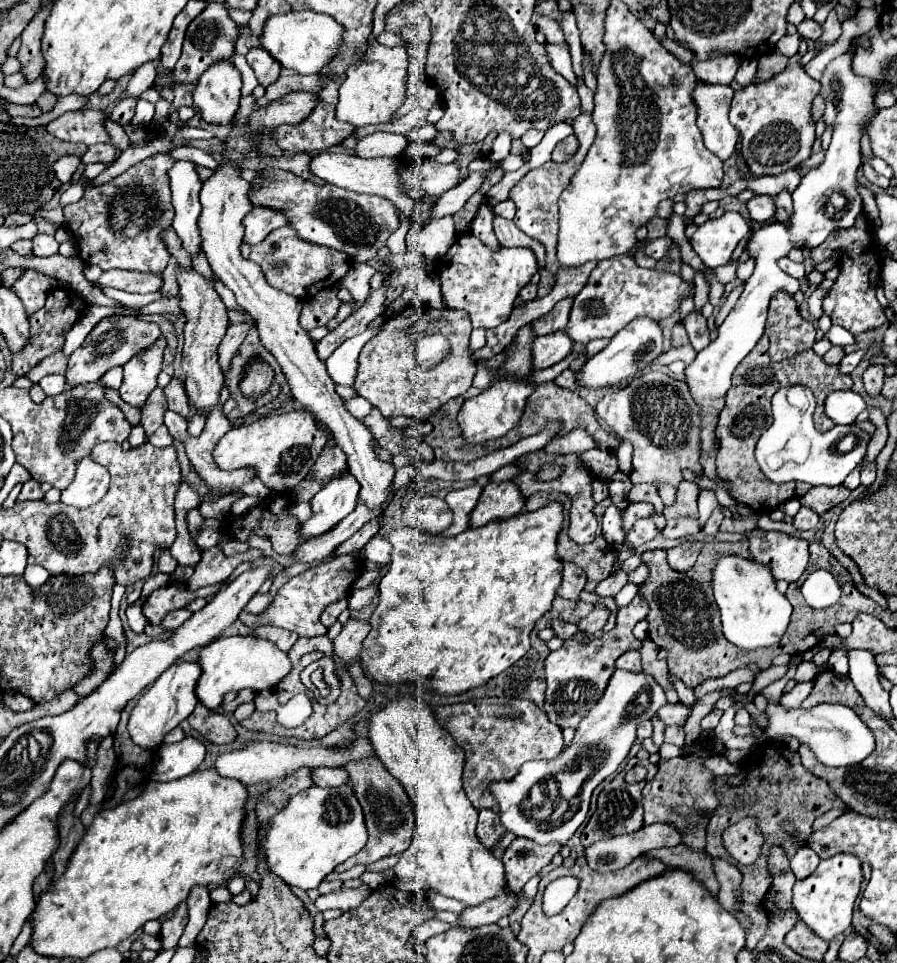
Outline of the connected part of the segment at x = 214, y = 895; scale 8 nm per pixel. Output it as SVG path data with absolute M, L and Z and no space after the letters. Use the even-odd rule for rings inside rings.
M216 886L216 888L212 888L210 890L210 900L214 902L214 904L218 904L218 902L230 902L232 900L232 894L226 890L226 886Z

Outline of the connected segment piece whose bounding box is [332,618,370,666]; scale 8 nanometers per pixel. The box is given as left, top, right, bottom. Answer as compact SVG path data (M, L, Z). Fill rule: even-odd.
M350 618L342 626L342 632L334 638L332 644L334 644L336 656L342 658L344 666L360 658L360 646L362 646L362 640L368 636L368 632L370 632L370 624L356 618Z

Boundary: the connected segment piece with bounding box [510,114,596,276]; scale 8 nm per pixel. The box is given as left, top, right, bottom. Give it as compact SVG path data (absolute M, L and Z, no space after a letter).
M580 114L574 122L574 130L576 130L576 138L580 142L580 148L576 152L576 156L572 156L568 162L558 164L558 162L546 162L544 166L530 170L510 192L510 198L516 202L516 210L520 214L520 220L514 220L514 224L528 236L536 238L538 242L544 244L546 248L546 270L556 276L560 264L556 260L556 244L558 244L558 198L562 194L562 190L570 184L572 176L578 172L580 164L586 158L588 148L592 146L594 138L596 138L596 126L592 122L590 114Z

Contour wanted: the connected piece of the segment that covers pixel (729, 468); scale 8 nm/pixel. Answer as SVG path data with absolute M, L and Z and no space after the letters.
M762 336L756 348L740 362L740 366L734 370L732 376L732 388L726 394L726 406L720 412L716 436L720 440L720 452L716 458L716 474L718 478L728 484L730 496L736 498L740 504L746 504L758 514L772 512L780 504L784 504L790 498L804 496L806 492L798 490L796 484L774 484L764 478L760 472L756 458L754 458L754 446L760 438L760 434L772 424L772 412L770 412L770 400L772 394L778 388L790 386L790 384L804 384L808 386L816 396L816 428L818 430L830 430L834 424L830 418L824 416L824 400L828 392L832 390L848 390L852 386L850 376L838 374L838 366L828 366L820 356L816 356L812 350L802 350L790 360L784 362L772 362L768 358L768 336Z

